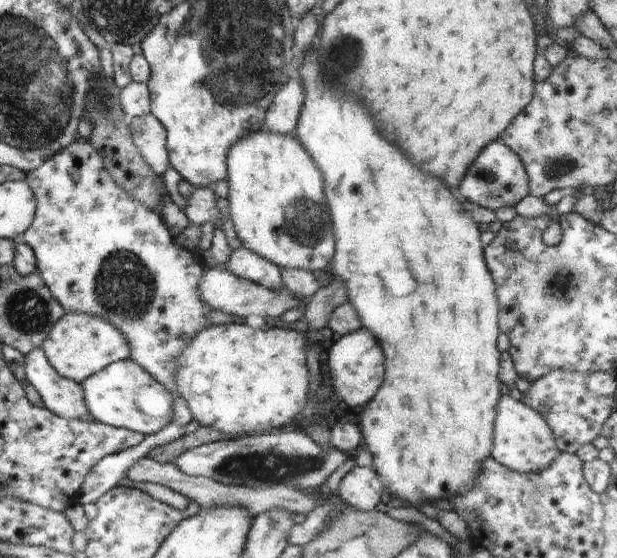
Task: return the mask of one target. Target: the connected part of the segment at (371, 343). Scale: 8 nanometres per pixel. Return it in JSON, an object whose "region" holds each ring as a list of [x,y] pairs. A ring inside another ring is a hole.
{"region":[[[360,328],[352,334],[346,334],[338,340],[328,353],[325,353],[326,368],[328,368],[328,378],[333,382],[335,394],[339,400],[350,408],[362,406],[368,403],[376,395],[378,388],[382,386],[384,380],[384,352],[374,340],[374,336],[366,330]]]}

